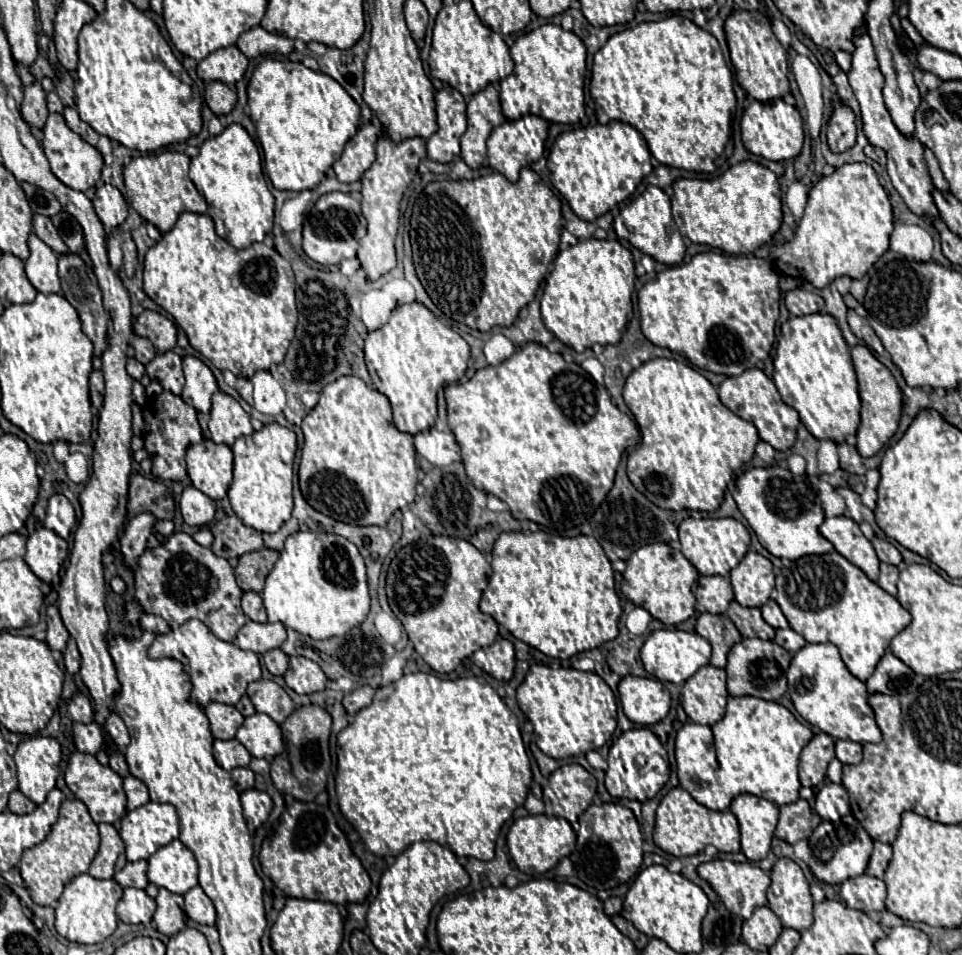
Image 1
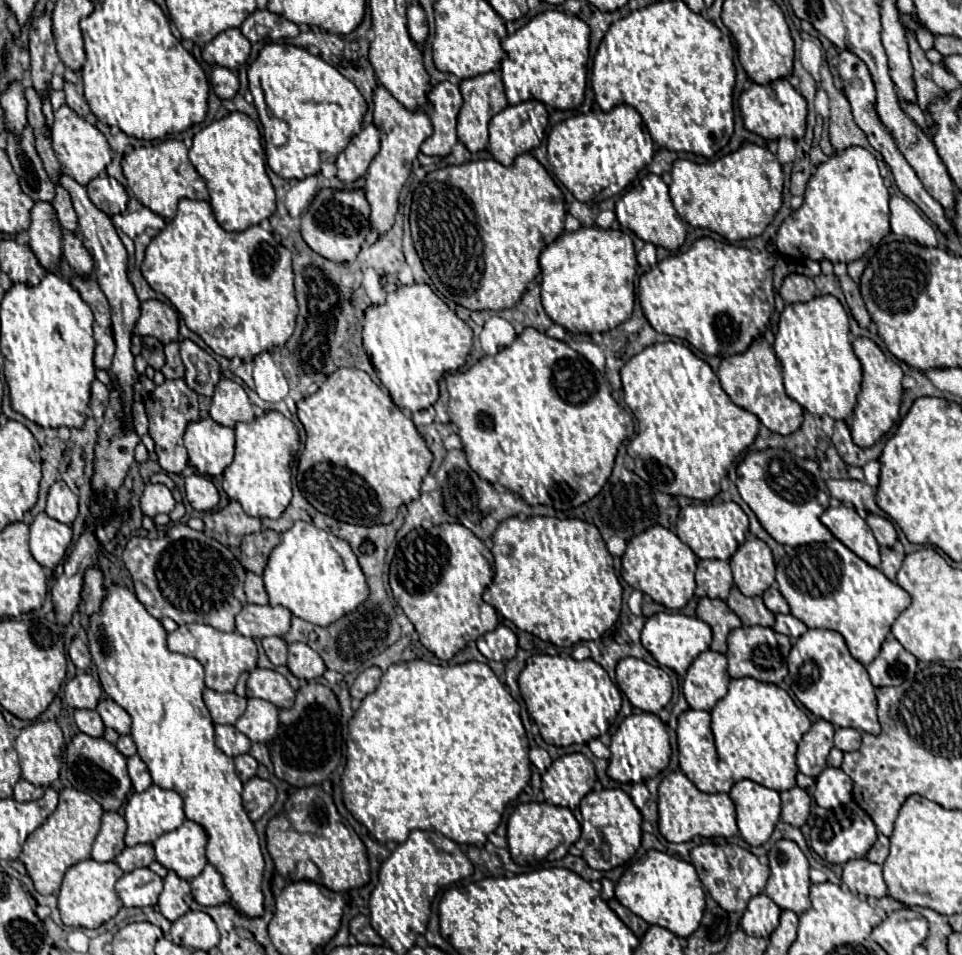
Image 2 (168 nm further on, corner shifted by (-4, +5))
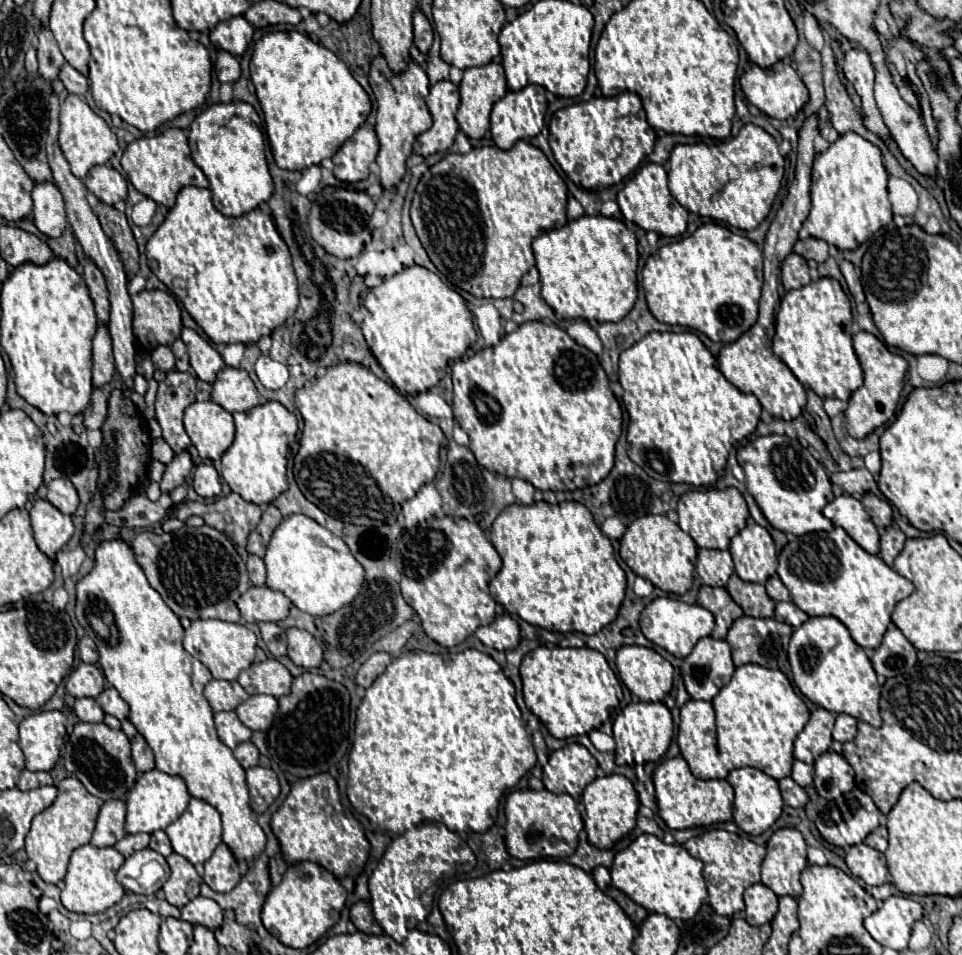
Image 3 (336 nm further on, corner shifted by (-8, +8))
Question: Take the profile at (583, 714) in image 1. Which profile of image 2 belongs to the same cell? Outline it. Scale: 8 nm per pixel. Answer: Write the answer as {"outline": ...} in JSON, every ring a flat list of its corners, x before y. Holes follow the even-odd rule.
{"outline":[[535,654,527,660,527,666,519,676,519,688,543,740,553,746,585,744,599,738,609,730,621,710,619,688,591,658,577,662,571,656,553,658,547,654]]}

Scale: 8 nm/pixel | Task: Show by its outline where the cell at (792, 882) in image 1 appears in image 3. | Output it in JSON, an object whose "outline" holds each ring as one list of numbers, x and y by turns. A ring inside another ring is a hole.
{"outline":[[795,827,777,829,767,841,767,855,761,861,761,881,775,895,799,897,803,887,799,875,807,865,807,843]]}

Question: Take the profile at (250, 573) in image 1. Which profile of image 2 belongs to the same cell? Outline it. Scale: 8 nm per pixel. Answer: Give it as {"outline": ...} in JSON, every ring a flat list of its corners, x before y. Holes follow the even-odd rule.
{"outline":[[263,530,259,534,245,536,243,542,241,542,239,562,243,564,245,570,261,576,265,566,267,566,267,558,269,558,271,550,279,542,281,542,281,536,277,532,273,532,273,530]]}

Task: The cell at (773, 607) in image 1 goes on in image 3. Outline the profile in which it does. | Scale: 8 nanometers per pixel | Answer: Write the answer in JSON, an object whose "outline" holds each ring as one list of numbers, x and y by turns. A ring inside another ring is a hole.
{"outline":[[771,575,771,579,767,579,767,583,765,583,765,589,767,589,767,595,769,595,771,599,775,599,775,601,789,601,789,599,791,599,791,597,789,597,789,591,787,591,787,587,781,583,779,575]]}

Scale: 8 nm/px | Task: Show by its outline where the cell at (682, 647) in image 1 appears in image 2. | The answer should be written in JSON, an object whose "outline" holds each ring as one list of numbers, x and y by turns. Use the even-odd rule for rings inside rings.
{"outline":[[655,614,651,616,641,632,641,642,645,646,645,650,651,652,651,656,659,662,659,666,667,666,673,672,677,672,679,676,685,676,687,666,691,666,691,662,703,652,709,650,711,644,711,628,701,622,699,618,689,618,683,614]]}

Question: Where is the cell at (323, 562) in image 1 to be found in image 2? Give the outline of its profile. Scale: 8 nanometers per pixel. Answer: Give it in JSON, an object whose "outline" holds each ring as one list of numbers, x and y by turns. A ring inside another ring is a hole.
{"outline":[[295,522,281,534,281,544,271,552,265,566,263,582,271,606,283,606,293,616,317,626,337,622,369,598,369,586,351,544,307,522]]}

